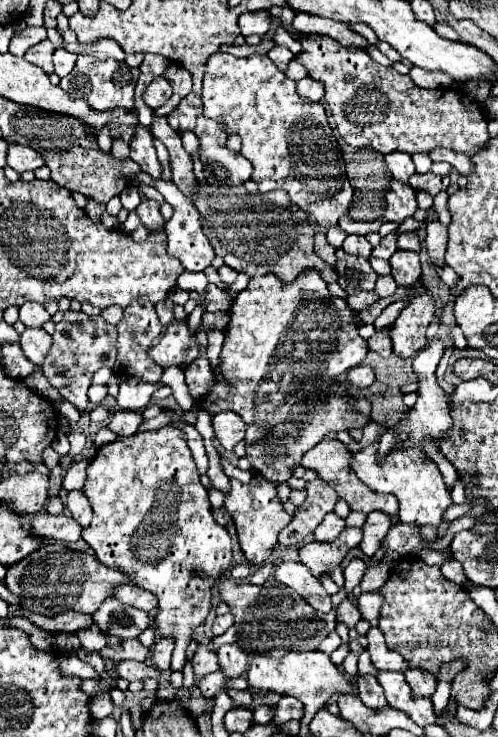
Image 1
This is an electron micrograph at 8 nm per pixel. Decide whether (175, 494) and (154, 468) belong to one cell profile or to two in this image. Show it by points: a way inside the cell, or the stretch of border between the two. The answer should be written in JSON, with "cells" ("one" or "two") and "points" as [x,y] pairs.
{"cells":"one","points":[[159,483]]}

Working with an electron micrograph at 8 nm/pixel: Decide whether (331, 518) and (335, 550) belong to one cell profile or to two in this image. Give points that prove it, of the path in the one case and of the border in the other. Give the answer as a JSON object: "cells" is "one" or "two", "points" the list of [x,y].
{"cells":"two","points":[[315,540],[320,543],[333,541],[334,539],[336,539],[336,537],[338,537],[338,535],[340,535],[340,533],[345,528]]}

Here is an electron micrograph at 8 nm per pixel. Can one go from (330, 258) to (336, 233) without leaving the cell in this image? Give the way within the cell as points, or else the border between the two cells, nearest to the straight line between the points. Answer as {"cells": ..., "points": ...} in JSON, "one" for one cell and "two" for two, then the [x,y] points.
{"cells":"two","points":[[324,231],[328,243],[330,243],[330,245],[332,245],[332,247],[335,247],[337,250]]}

